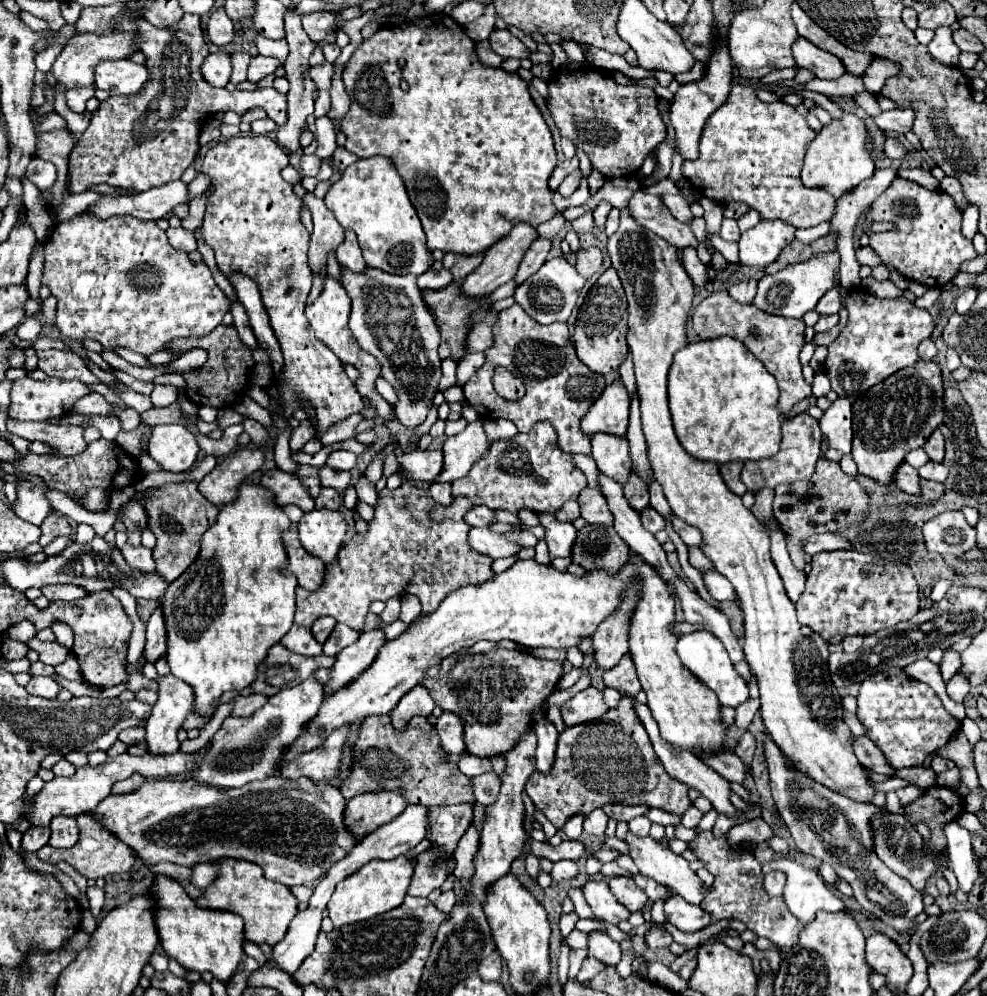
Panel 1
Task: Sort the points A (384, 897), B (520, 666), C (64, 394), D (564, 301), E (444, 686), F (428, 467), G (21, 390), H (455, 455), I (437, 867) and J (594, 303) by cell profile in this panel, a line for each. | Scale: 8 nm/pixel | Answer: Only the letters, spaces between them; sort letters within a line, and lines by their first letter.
A
B E
C G
D
F
H
I
J

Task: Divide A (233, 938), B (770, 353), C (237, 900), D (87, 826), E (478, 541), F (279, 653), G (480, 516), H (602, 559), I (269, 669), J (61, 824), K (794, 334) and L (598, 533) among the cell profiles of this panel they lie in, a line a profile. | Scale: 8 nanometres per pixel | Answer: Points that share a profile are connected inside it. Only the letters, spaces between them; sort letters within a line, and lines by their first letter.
A
B K
C
D
E
F I
G
H L
J

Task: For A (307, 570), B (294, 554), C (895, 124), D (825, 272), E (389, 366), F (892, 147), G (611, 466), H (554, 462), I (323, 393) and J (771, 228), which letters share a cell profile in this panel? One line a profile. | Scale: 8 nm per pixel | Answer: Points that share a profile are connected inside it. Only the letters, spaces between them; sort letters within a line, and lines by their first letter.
A B
C
D
E
F
G
H
I
J

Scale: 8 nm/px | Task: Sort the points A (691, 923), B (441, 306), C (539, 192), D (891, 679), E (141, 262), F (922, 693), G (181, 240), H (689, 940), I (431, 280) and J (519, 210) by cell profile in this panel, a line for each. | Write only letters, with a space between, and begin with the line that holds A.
A
B
C J
D F
E
G
H
I

